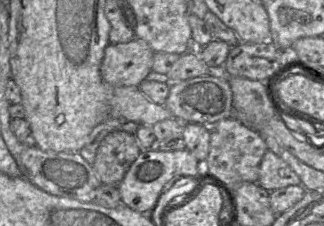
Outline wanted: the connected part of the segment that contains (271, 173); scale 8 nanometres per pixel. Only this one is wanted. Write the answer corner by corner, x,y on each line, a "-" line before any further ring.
268,150
260,163
257,183
270,192
291,185
301,185
301,179
281,157

